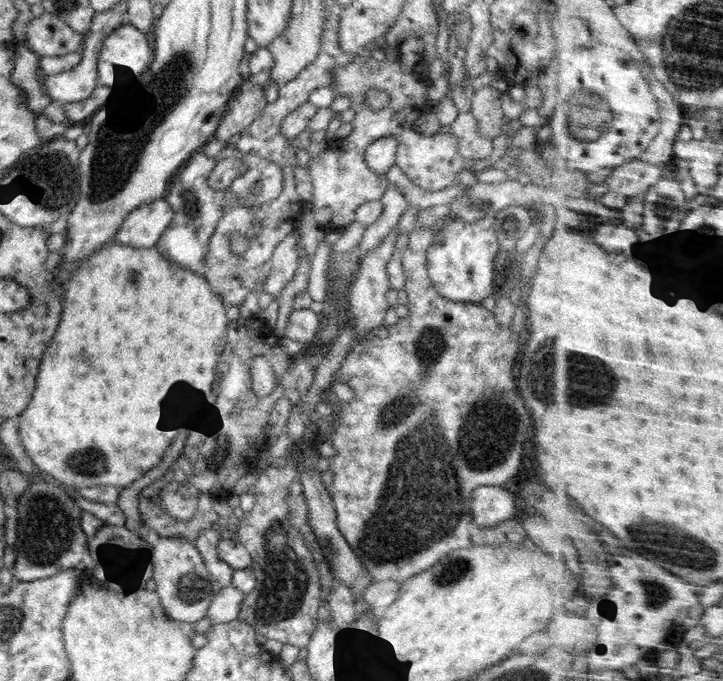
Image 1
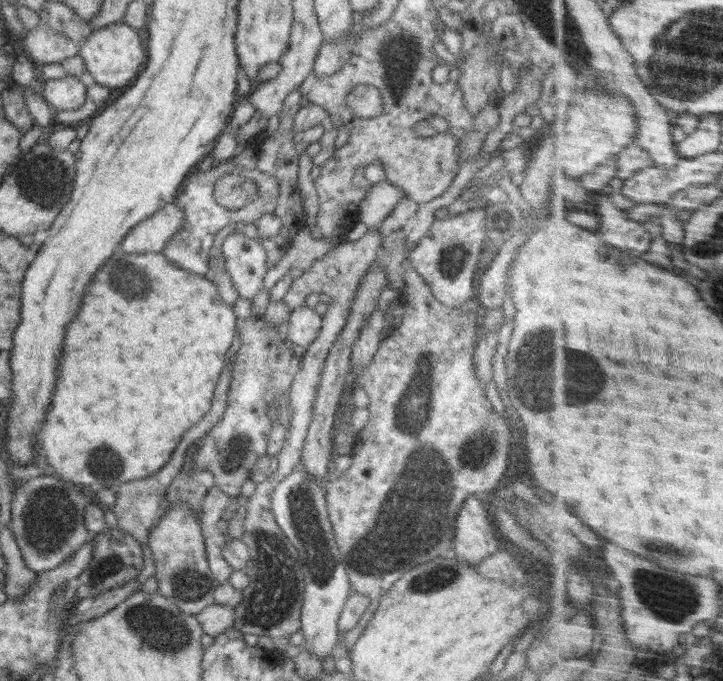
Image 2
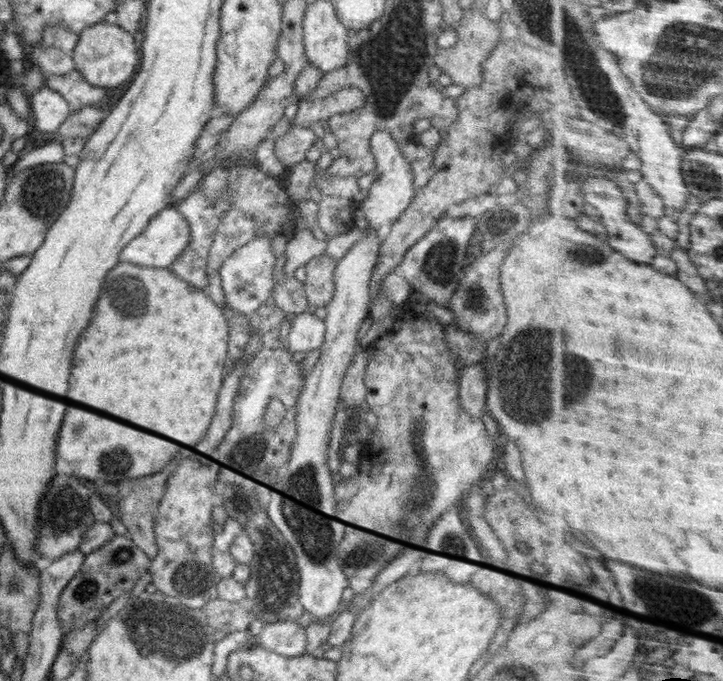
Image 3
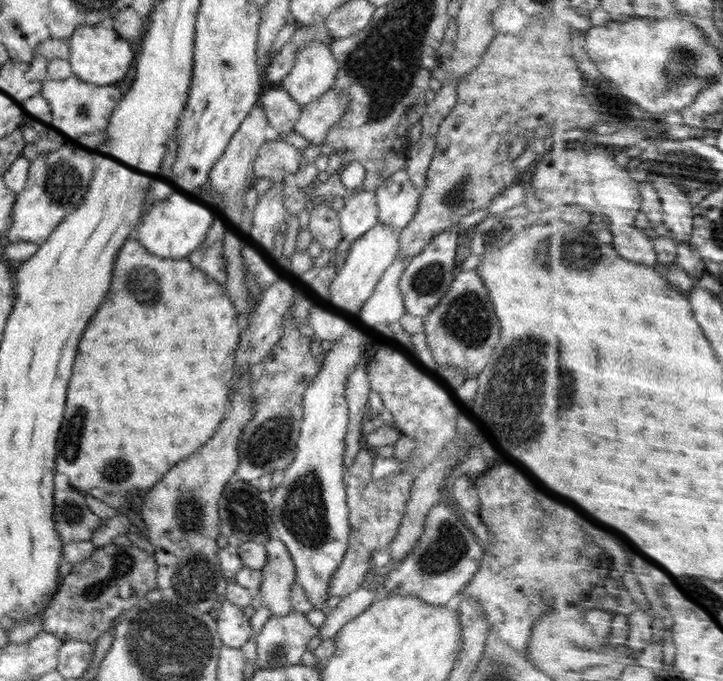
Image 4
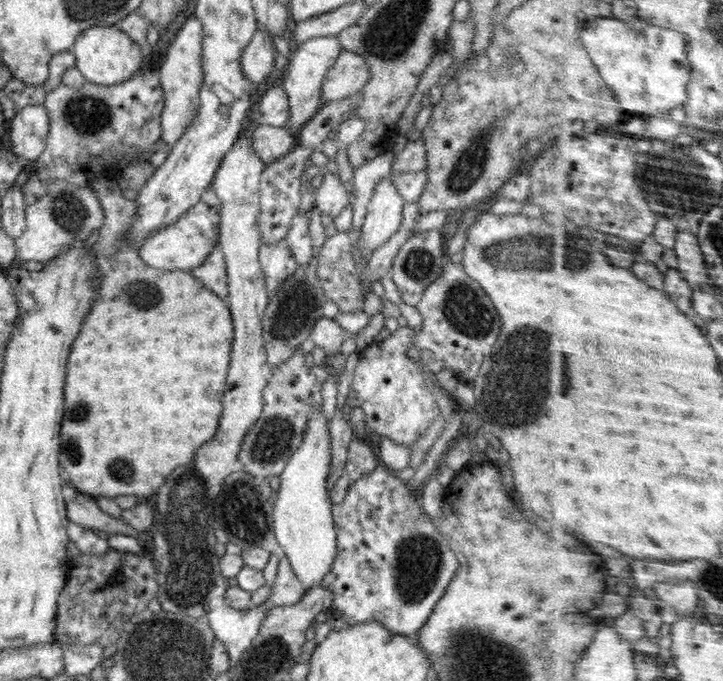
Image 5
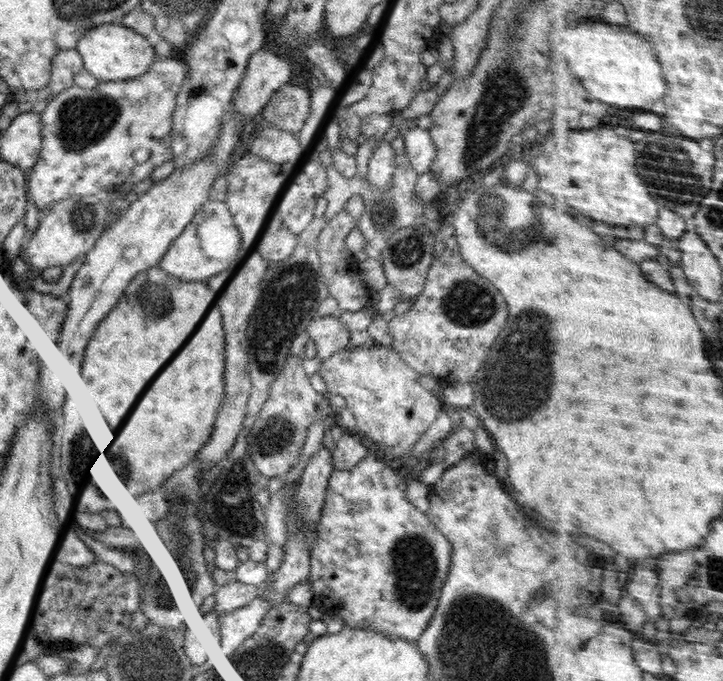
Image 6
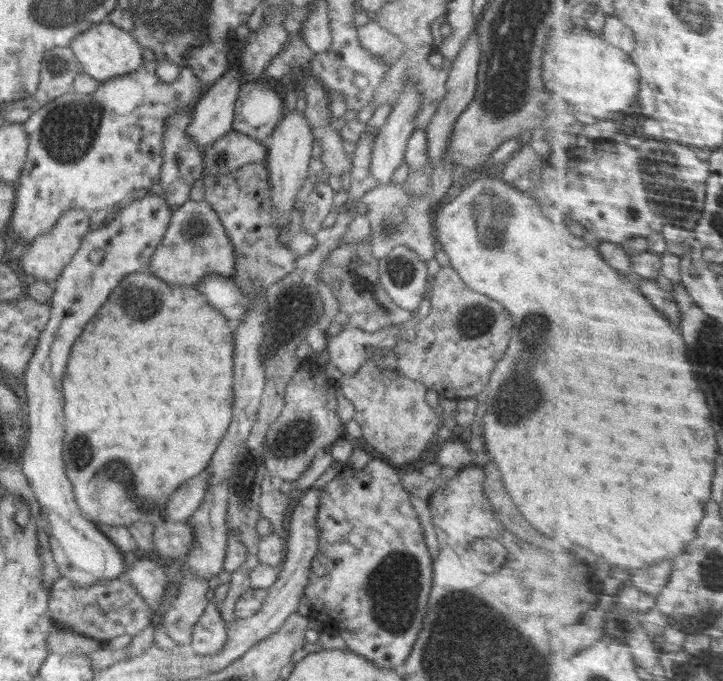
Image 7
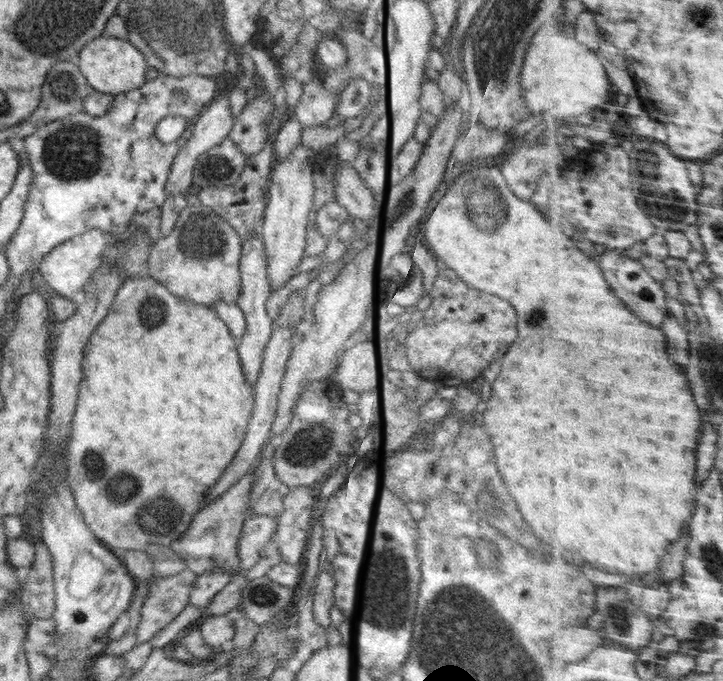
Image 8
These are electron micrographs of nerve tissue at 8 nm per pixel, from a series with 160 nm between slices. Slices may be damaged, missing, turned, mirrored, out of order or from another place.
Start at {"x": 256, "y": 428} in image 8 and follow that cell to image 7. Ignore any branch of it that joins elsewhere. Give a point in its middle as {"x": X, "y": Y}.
{"x": 181, "y": 507}

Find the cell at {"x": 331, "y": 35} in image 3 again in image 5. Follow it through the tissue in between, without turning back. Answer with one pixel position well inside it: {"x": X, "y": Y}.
{"x": 303, "y": 81}

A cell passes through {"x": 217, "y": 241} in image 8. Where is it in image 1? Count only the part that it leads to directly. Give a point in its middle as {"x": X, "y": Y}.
{"x": 143, "y": 228}

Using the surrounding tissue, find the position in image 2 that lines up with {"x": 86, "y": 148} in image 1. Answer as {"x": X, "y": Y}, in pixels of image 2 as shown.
{"x": 81, "y": 148}

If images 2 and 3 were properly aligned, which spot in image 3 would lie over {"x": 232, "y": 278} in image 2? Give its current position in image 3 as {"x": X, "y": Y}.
{"x": 229, "y": 285}

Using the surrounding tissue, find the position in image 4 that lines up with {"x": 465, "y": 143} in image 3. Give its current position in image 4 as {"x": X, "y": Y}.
{"x": 465, "y": 154}

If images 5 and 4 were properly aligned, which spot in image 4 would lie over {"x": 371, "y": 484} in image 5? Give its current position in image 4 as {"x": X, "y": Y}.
{"x": 379, "y": 479}

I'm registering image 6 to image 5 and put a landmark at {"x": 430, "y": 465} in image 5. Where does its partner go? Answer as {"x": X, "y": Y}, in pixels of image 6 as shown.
{"x": 427, "y": 461}

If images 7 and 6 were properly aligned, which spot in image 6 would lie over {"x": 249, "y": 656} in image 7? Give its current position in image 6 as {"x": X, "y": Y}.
{"x": 246, "y": 649}

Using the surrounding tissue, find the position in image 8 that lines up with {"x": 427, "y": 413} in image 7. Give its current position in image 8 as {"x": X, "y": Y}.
{"x": 424, "y": 400}

